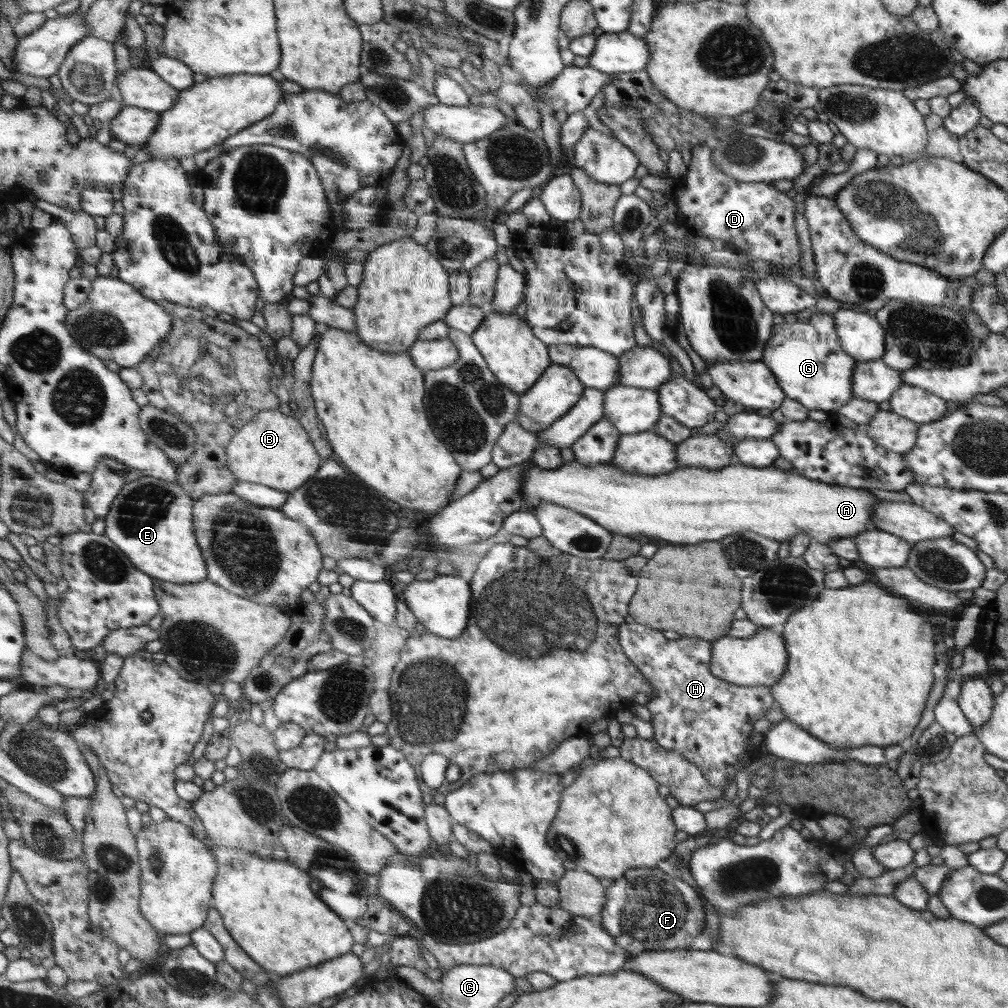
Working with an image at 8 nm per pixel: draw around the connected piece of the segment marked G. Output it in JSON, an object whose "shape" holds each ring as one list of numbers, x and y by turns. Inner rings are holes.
{"shape":[[814,310,806,322,778,324,773,329,773,336,770,336,769,342,766,344,761,361,772,369,786,396,800,402,809,410,824,410,832,414,853,398,853,373,858,360,842,349,832,313,820,313,820,311]]}

